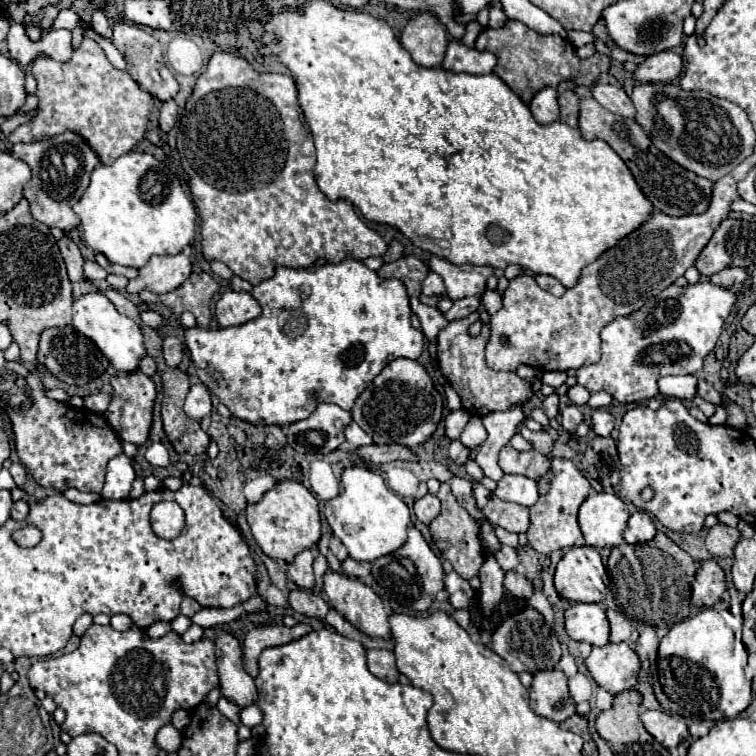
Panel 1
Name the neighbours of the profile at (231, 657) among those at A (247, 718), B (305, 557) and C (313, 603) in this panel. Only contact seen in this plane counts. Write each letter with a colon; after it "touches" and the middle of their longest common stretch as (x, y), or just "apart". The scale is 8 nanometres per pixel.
A: touches (248, 705)
B: apart
C: apart

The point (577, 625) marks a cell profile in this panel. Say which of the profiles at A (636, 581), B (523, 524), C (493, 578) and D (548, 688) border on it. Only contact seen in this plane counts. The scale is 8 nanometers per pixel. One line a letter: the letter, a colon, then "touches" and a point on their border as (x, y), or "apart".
A: apart
B: apart
C: apart
D: apart

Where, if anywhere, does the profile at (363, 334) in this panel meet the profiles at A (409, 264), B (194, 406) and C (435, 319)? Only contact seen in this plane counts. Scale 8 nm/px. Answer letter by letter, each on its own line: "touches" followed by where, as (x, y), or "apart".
A: touches (395, 279)
B: touches (207, 388)
C: touches (423, 335)

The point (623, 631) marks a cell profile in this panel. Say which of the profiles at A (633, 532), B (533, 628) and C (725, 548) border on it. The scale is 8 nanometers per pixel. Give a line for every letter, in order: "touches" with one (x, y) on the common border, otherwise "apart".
A: apart
B: apart
C: apart

